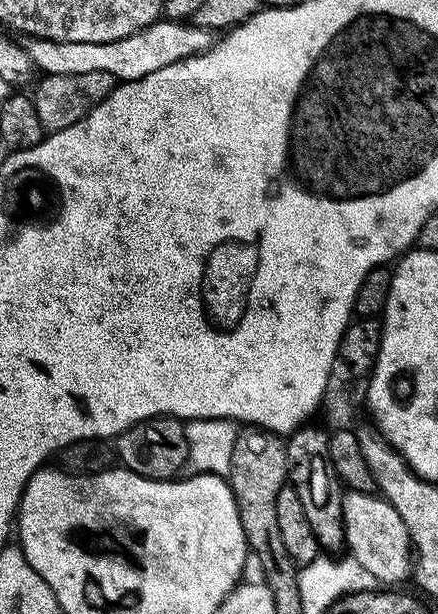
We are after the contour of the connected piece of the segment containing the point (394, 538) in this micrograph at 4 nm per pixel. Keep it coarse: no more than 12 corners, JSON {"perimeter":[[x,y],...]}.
{"perimeter":[[373,492],[343,500],[348,553],[380,584],[411,574],[407,524]]}

